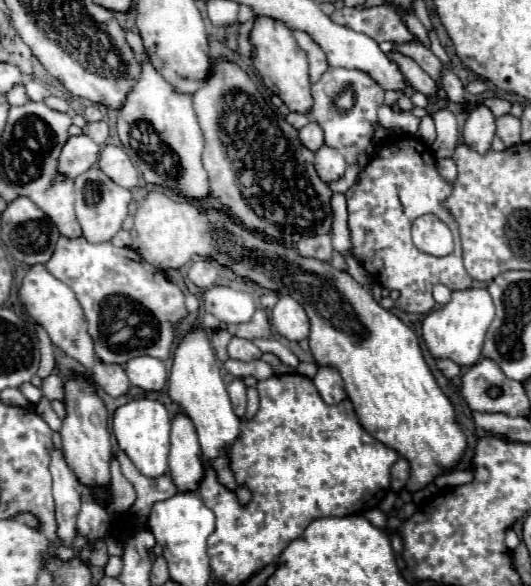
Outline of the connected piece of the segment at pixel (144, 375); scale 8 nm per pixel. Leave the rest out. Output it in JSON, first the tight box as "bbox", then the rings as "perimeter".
{"bbox":[125,355,167,391],"perimeter":[[[149,355],[129,359],[125,371],[131,379],[131,385],[141,387],[145,391],[159,391],[167,381],[167,369],[161,359],[153,359]]]}

